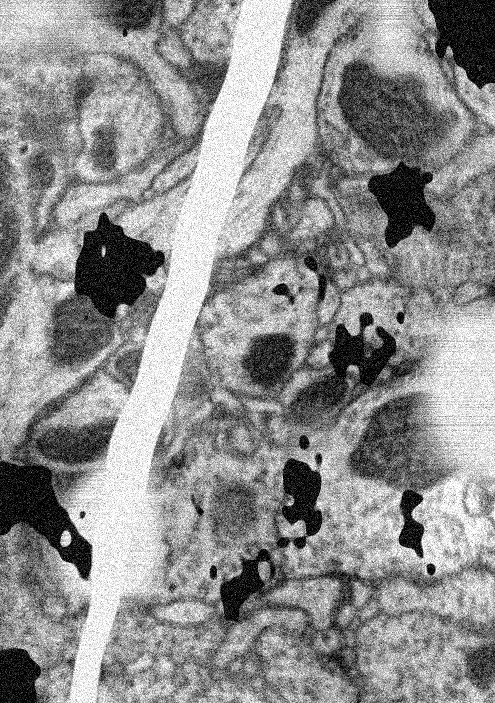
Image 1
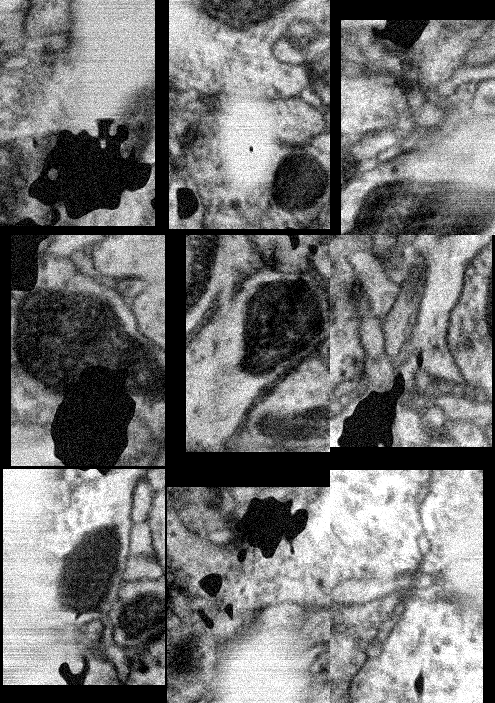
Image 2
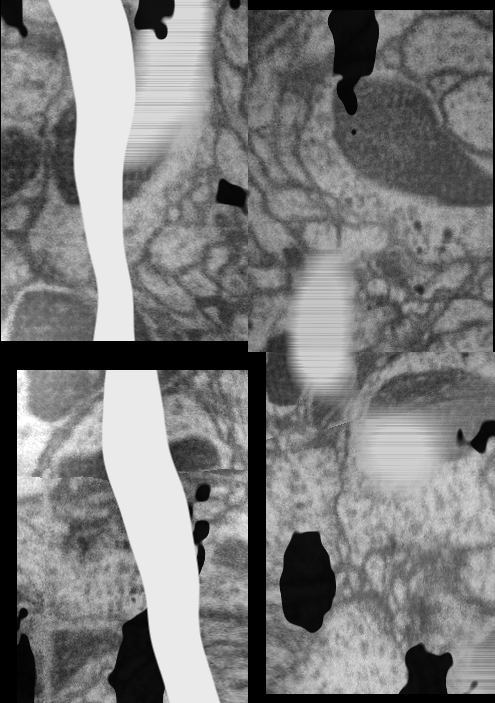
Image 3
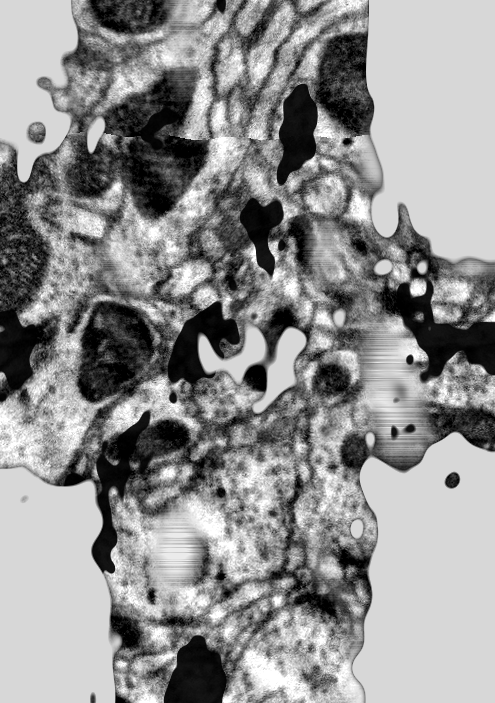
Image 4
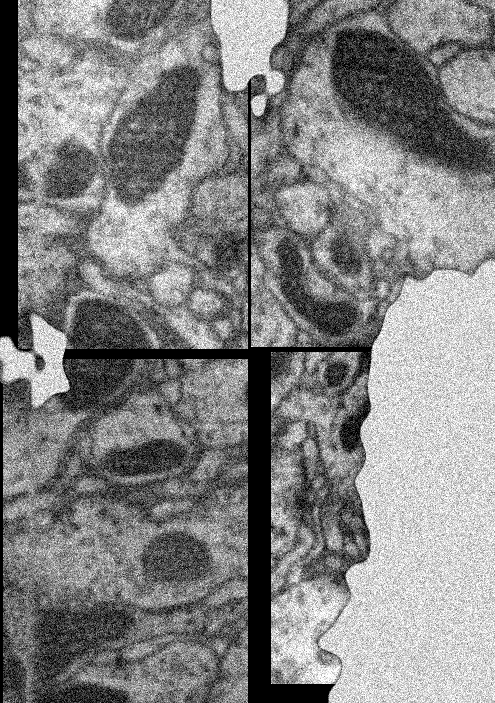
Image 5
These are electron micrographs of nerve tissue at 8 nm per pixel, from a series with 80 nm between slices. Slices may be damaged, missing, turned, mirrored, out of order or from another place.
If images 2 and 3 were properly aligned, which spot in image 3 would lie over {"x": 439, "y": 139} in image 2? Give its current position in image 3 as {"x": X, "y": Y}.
{"x": 418, "y": 351}

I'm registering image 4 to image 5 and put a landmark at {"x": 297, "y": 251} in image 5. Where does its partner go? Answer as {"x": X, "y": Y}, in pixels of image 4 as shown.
{"x": 314, "y": 233}

